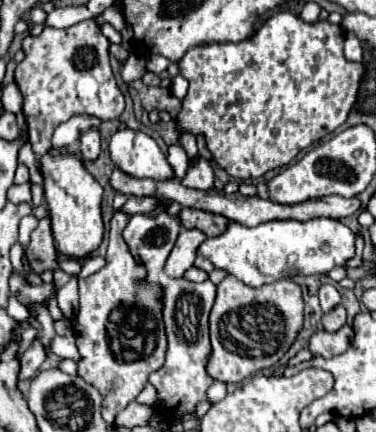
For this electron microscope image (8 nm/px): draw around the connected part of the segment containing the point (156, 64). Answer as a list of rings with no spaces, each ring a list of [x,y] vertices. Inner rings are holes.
[[[158,54],[148,56],[148,60],[146,60],[146,70],[148,70],[148,72],[154,72],[154,74],[160,74],[160,72],[166,70],[168,66],[170,66],[170,60],[164,58],[164,56],[158,56]]]

